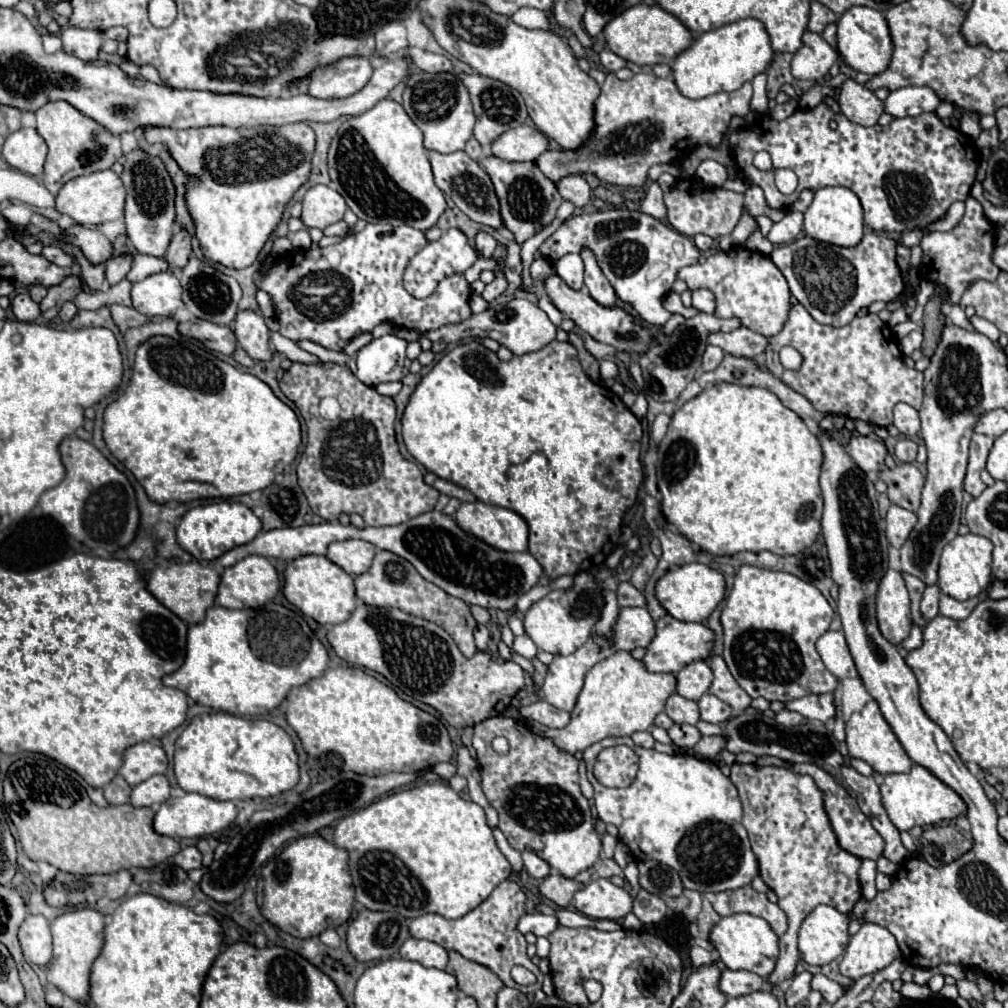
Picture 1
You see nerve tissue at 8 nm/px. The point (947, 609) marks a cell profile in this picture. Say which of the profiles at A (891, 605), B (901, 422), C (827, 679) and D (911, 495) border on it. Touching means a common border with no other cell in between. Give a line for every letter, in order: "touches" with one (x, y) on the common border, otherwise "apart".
A: apart
B: apart
C: apart
D: apart

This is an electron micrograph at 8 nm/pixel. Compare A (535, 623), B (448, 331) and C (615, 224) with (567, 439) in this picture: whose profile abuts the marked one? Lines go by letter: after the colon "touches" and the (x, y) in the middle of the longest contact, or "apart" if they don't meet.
A: touches (581, 571)
B: touches (534, 351)
C: apart

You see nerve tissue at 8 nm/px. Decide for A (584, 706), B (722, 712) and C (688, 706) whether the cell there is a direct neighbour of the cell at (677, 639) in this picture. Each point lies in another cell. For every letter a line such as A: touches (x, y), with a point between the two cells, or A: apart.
A: touches (656, 672)
B: apart
C: apart

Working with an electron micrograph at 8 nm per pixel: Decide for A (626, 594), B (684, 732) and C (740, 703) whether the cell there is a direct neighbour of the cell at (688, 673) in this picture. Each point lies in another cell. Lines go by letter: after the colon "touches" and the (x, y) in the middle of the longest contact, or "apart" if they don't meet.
A: apart
B: apart
C: touches (712, 675)

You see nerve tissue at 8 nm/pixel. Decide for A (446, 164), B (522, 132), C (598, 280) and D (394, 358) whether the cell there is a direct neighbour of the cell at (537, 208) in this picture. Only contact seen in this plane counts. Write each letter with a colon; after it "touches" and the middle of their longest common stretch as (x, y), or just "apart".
A: touches (494, 192)
B: touches (512, 161)
C: apart
D: apart

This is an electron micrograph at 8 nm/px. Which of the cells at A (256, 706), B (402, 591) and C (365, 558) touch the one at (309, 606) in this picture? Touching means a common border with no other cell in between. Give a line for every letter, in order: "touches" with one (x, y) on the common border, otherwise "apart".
A: touches (298, 610)
B: touches (355, 590)
C: touches (339, 566)

